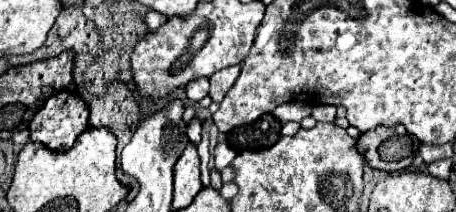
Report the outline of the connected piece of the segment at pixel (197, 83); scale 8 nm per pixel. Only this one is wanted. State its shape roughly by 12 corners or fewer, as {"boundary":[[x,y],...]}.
{"boundary":[[209,78],[193,80],[185,86],[187,98],[199,102],[209,94]]}

